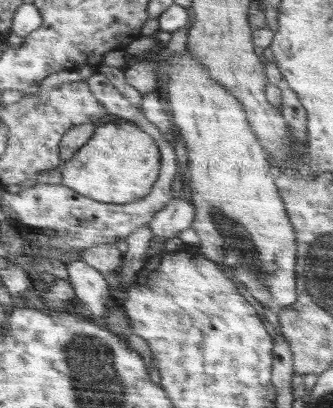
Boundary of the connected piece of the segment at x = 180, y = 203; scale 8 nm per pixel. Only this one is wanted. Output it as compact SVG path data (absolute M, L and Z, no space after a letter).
M172 197L172 199L155 213L149 222L149 228L155 236L165 239L177 236L180 231L187 229L192 224L196 215L196 208L188 197Z

